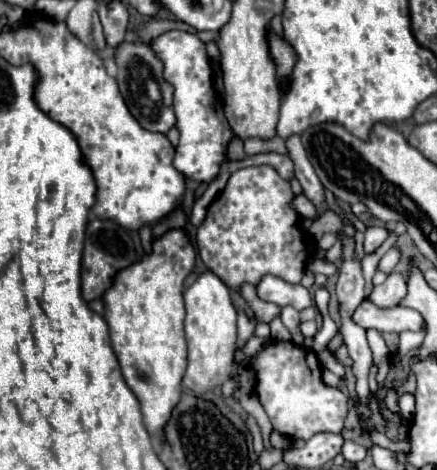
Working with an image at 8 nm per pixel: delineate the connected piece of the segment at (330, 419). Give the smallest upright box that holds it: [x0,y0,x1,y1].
[251,343,347,439]

